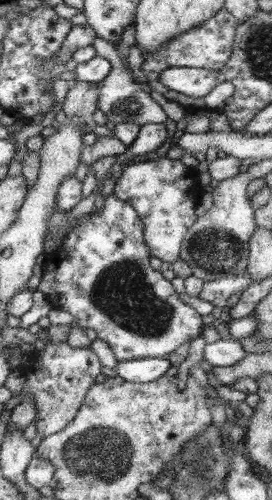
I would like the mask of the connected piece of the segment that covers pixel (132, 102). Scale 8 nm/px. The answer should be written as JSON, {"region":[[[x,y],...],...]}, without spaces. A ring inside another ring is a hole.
{"region":[[[95,37],[94,43],[92,43],[91,46],[96,50],[97,55],[101,58],[106,58],[111,63],[111,72],[109,76],[100,83],[98,91],[100,98],[97,99],[97,108],[104,112],[104,116],[116,125],[122,122],[130,122],[139,125],[166,122],[166,113],[164,113],[162,107],[160,107],[160,105],[158,105],[158,103],[156,103],[149,94],[140,88],[140,86],[134,81],[134,78],[131,77],[130,72],[124,68],[124,62],[122,62],[120,56],[118,56],[119,50],[116,50],[114,44],[108,43],[108,41],[102,38]]]}

